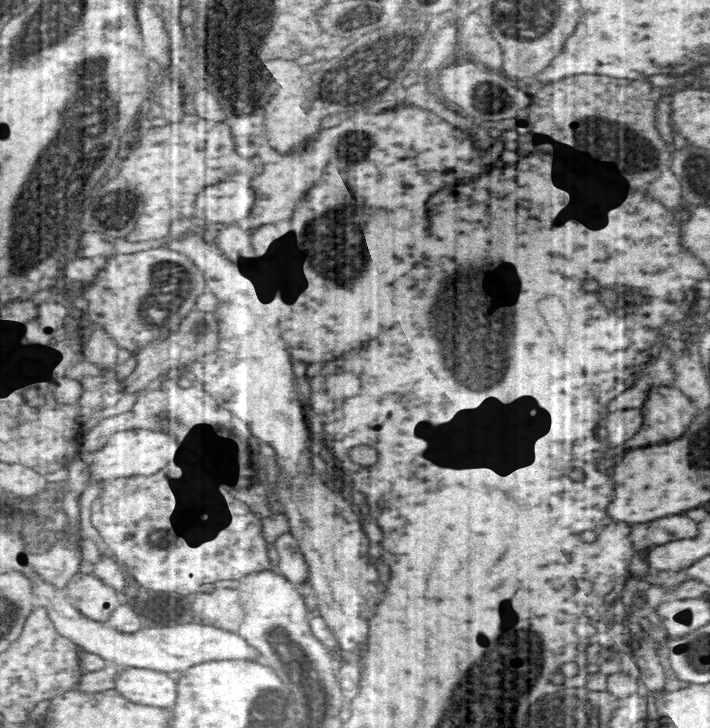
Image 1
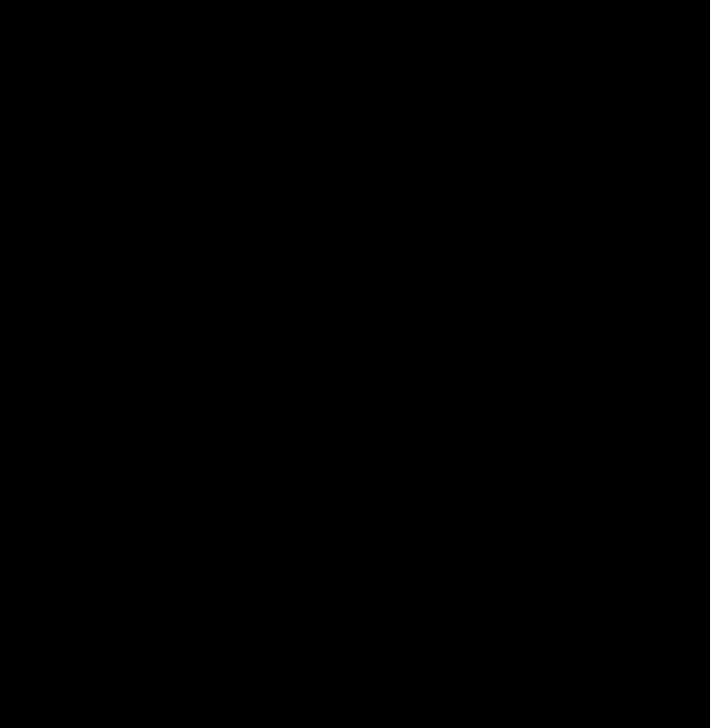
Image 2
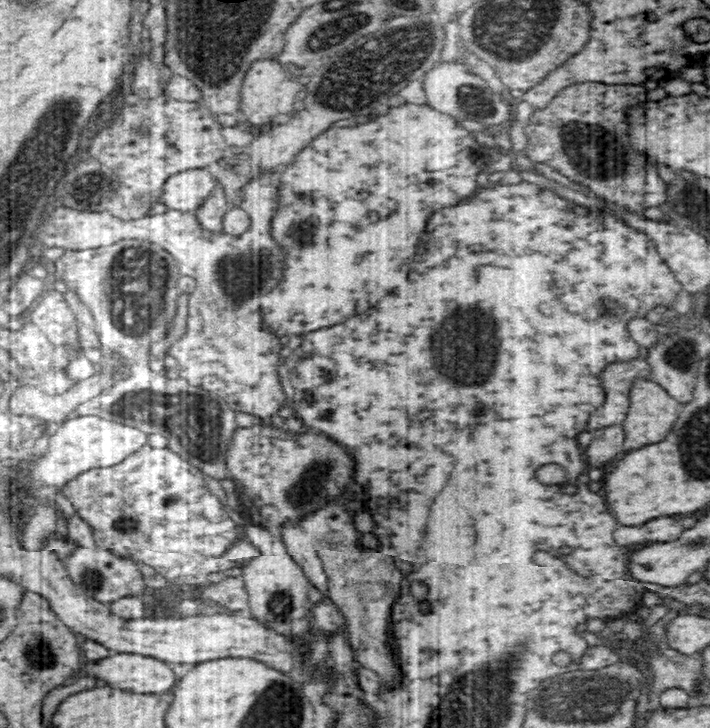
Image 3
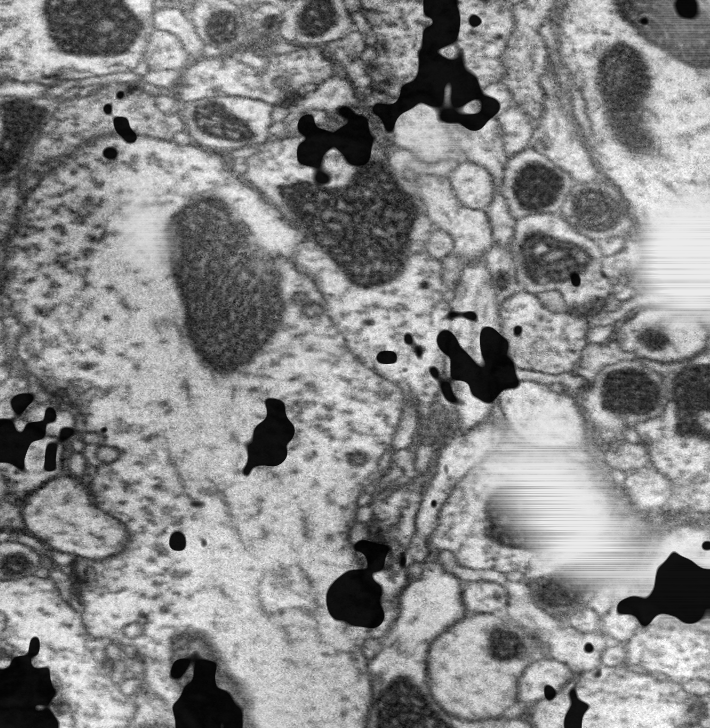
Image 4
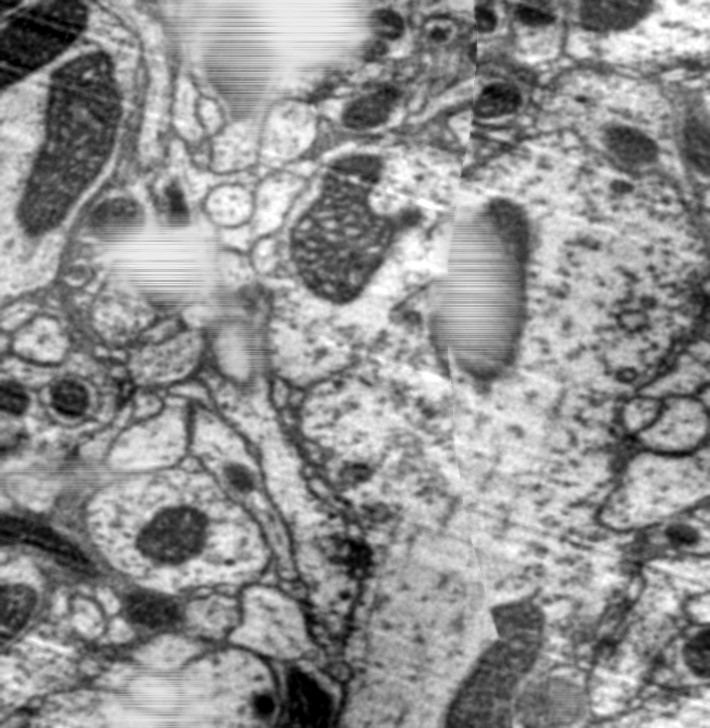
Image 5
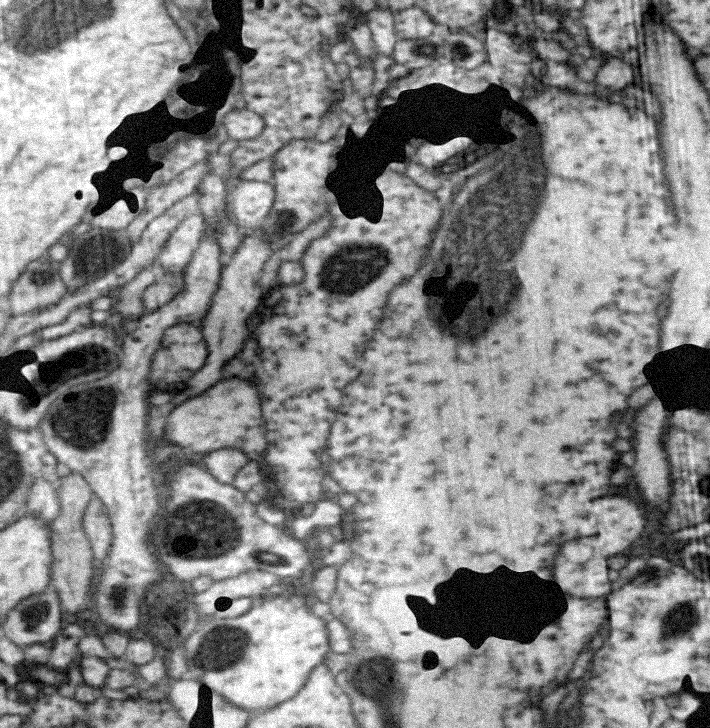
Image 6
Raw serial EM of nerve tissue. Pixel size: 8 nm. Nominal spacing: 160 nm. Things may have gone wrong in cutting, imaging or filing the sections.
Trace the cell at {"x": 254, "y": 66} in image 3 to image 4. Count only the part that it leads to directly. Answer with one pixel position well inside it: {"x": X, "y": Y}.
{"x": 417, "y": 123}

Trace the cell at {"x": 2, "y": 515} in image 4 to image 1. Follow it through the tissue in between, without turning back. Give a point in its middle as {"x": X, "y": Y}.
{"x": 666, "y": 412}

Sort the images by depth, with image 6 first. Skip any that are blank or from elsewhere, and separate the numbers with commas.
6, 4, 5, 1, 3

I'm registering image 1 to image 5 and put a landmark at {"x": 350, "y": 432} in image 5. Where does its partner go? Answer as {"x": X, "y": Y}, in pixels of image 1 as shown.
{"x": 357, "y": 428}

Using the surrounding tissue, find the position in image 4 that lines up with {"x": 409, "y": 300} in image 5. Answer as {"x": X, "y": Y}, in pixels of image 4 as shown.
{"x": 301, "y": 283}

